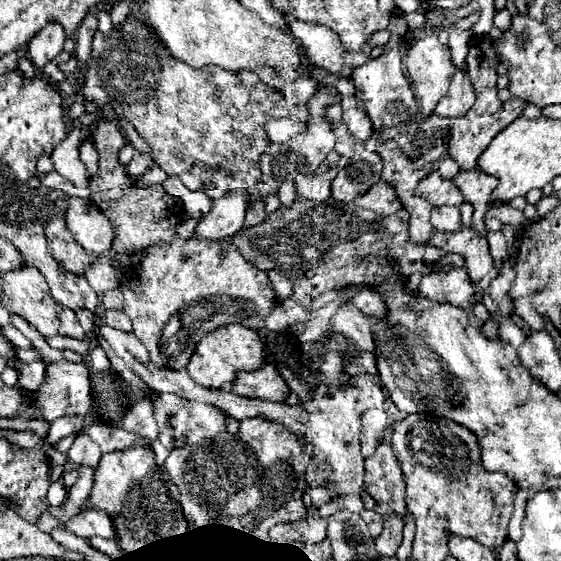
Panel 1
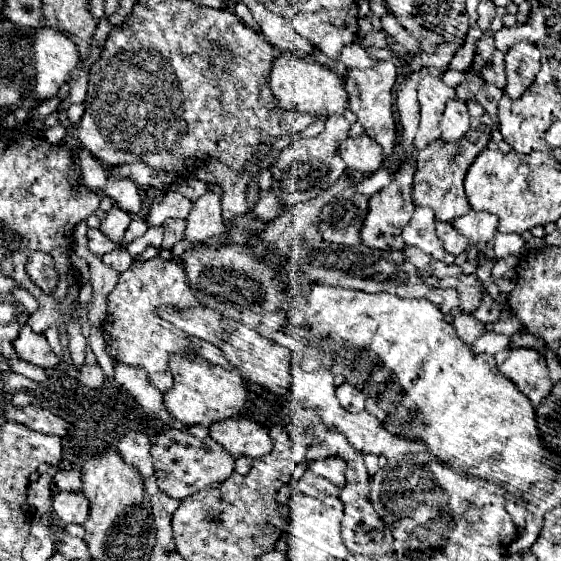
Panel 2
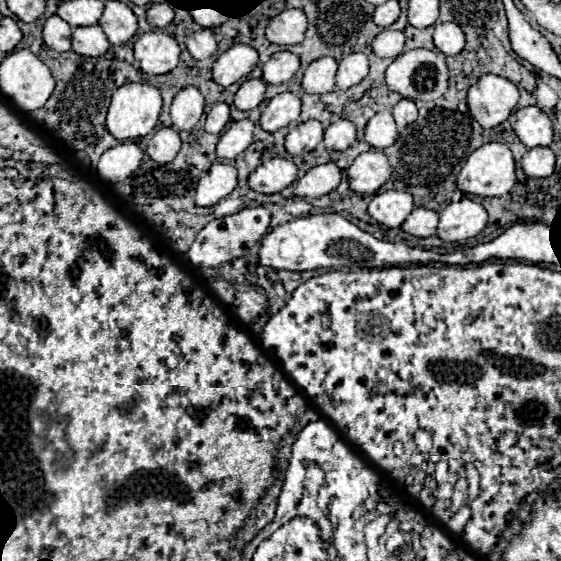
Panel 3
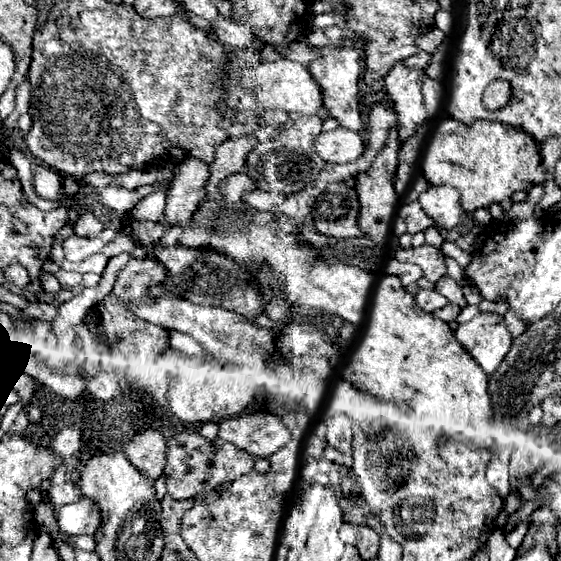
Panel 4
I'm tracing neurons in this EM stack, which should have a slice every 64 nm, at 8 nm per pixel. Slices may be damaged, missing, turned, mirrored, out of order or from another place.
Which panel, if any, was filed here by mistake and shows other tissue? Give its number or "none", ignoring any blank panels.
3

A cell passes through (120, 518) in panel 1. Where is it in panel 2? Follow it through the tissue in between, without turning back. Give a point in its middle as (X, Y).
(120, 534)

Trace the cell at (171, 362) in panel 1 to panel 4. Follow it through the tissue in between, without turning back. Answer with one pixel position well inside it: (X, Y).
(131, 340)

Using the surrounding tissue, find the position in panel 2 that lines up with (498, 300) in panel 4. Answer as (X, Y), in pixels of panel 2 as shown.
(542, 330)

